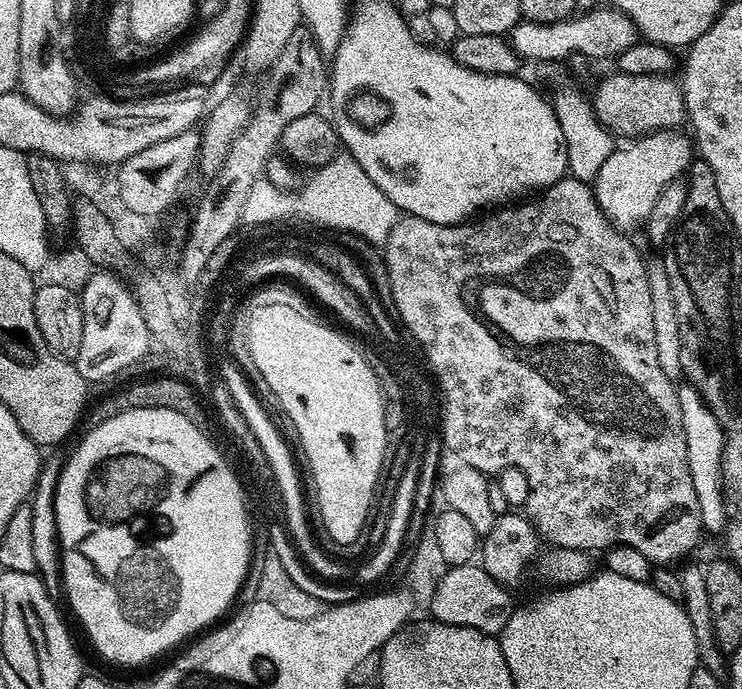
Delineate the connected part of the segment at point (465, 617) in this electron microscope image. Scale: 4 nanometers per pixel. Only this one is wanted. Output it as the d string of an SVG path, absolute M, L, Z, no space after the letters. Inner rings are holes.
M452 566L440 580L440 585L432 592L433 621L450 626L470 626L470 630L485 632L488 636L499 637L512 617L514 603L508 597L509 589L505 585L490 582L483 567Z

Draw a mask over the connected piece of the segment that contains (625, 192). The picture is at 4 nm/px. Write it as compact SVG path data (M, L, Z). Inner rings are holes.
M679 129L649 133L633 141L628 148L615 149L604 162L592 182L592 189L605 218L616 228L628 232L640 222L645 223L665 186L688 170L694 158L694 144L689 135L682 133Z

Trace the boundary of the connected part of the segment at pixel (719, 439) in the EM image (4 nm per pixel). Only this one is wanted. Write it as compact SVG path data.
M684 386L679 389L679 393L682 422L686 430L690 478L694 482L694 494L698 496L700 523L709 533L720 534L724 530L724 499L720 493L720 459L726 433L721 421L710 414L708 405L700 399L700 393L695 388Z

